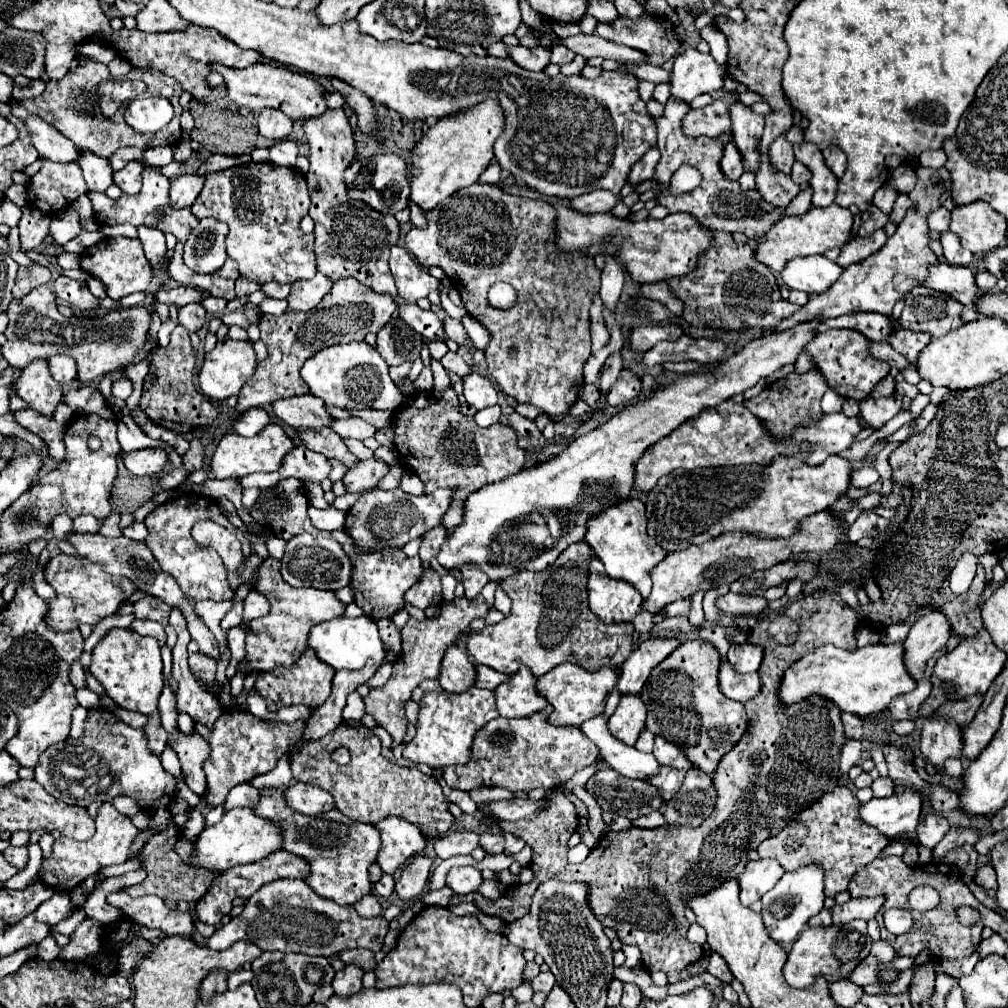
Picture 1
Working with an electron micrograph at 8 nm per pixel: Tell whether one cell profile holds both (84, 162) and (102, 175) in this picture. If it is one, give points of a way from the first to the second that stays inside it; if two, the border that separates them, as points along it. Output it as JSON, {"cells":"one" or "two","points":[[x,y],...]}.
{"cells":"one","points":[[85,162]]}

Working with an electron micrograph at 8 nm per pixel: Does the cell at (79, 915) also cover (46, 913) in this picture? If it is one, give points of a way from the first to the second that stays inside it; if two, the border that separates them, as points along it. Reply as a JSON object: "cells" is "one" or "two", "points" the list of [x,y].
{"cells":"two","points":[[51,927],[57,925],[60,921],[63,921],[64,919],[70,917],[70,915],[72,915],[72,913],[74,912],[75,908]]}

